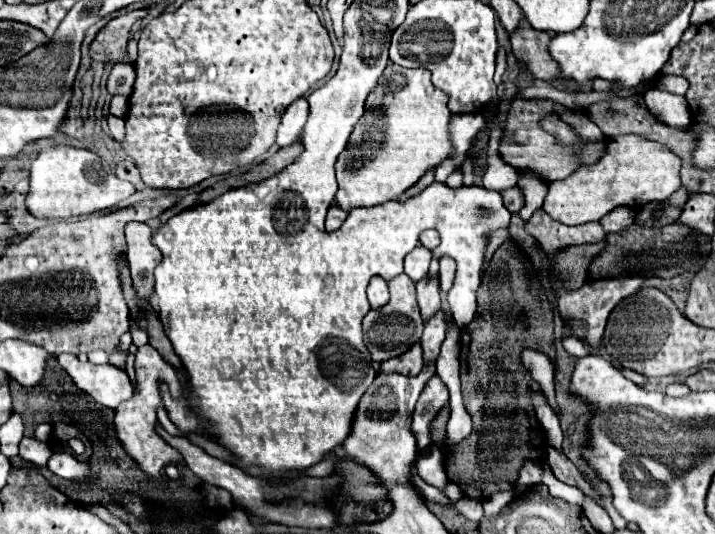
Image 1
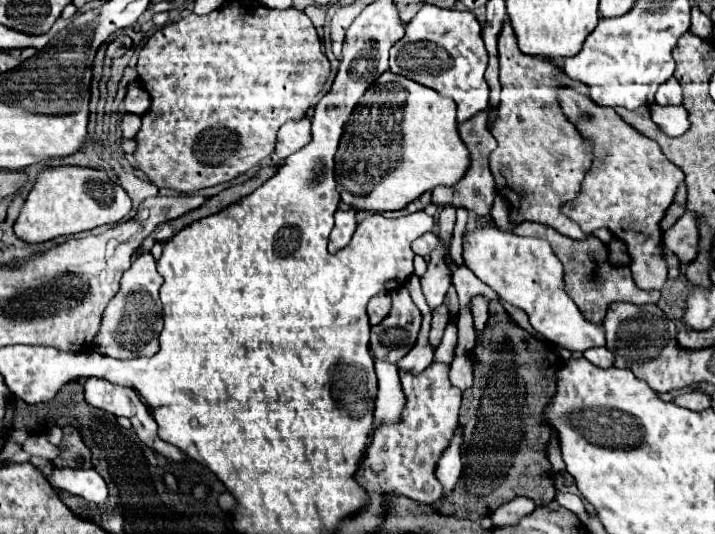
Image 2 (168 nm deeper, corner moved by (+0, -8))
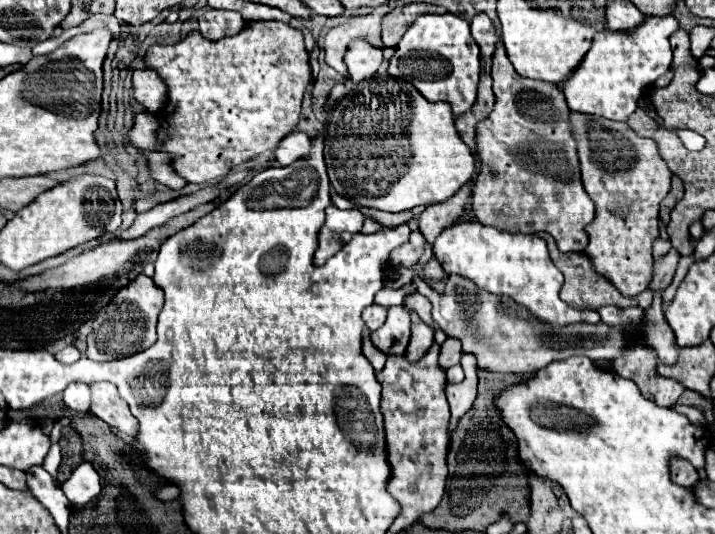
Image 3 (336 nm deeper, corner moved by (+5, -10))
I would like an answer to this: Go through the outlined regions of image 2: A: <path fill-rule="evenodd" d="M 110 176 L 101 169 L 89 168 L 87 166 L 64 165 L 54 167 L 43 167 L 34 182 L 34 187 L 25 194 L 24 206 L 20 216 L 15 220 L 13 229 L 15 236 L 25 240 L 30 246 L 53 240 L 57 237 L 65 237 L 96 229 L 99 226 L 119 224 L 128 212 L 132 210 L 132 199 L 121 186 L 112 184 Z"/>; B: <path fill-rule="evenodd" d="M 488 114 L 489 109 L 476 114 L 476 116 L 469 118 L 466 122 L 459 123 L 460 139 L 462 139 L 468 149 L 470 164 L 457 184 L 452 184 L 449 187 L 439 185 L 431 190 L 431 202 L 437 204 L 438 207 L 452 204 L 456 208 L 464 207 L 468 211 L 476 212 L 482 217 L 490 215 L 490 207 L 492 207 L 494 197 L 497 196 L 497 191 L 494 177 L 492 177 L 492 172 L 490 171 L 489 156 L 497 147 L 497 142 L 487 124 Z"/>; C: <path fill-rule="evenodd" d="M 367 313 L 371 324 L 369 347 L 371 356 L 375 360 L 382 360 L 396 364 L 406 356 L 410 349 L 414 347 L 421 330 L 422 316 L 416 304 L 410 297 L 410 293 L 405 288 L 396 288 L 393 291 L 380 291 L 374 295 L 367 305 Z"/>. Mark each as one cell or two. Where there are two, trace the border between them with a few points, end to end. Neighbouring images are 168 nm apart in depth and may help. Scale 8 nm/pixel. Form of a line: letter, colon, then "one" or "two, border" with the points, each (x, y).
A: one
B: one
C: two, border (389, 291), (389, 311), (378, 323), (371, 325)

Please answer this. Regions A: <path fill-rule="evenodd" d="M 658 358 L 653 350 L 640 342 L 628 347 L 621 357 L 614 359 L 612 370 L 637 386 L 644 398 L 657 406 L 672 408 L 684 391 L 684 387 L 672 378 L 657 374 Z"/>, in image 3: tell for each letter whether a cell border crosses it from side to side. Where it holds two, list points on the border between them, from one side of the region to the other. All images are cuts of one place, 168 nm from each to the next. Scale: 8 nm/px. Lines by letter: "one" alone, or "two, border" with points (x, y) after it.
A: one

